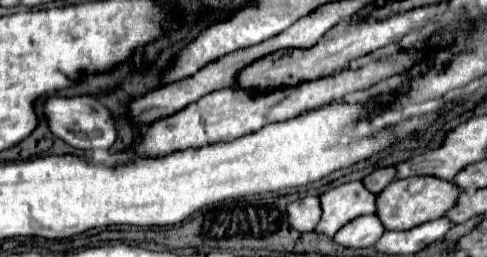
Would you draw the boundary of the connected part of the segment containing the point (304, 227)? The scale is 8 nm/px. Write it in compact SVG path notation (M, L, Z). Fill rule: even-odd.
M305 196L287 206L287 216L291 222L291 228L299 232L311 232L319 218L321 218L321 206L317 196Z

